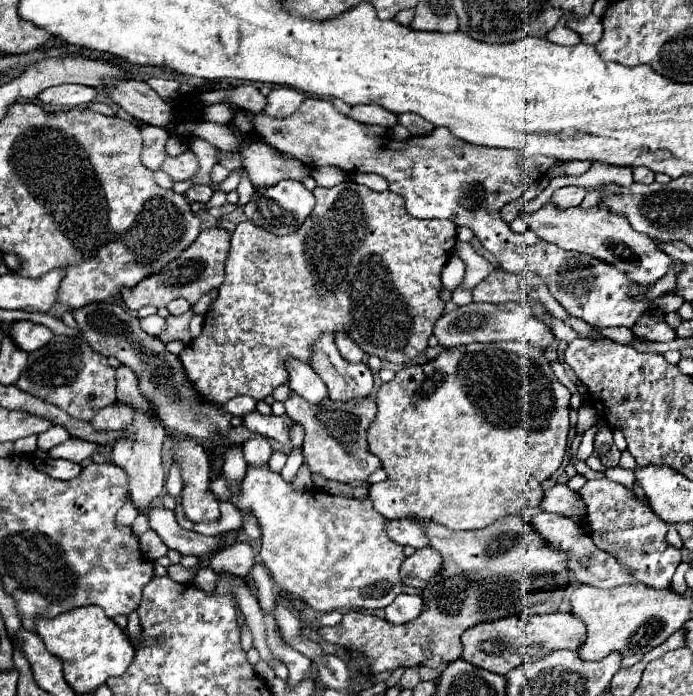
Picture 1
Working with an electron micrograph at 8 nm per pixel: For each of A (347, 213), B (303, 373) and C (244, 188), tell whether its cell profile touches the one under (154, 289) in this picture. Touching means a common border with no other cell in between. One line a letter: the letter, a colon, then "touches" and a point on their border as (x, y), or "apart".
A: touches (225, 263)
B: apart
C: apart

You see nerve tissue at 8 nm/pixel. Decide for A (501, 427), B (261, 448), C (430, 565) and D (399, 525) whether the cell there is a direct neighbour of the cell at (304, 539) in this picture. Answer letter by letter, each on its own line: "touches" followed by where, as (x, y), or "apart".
A: touches (375, 509)
B: touches (258, 466)
C: touches (399, 573)
D: touches (389, 537)

